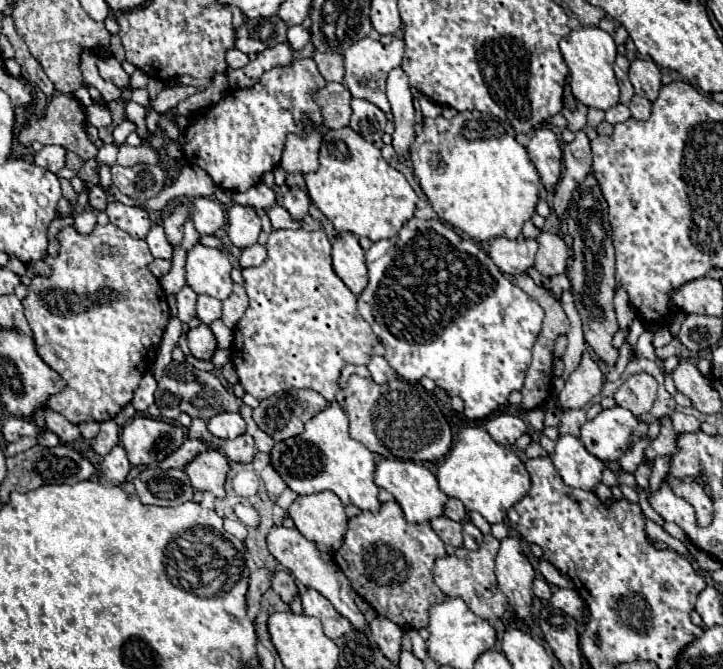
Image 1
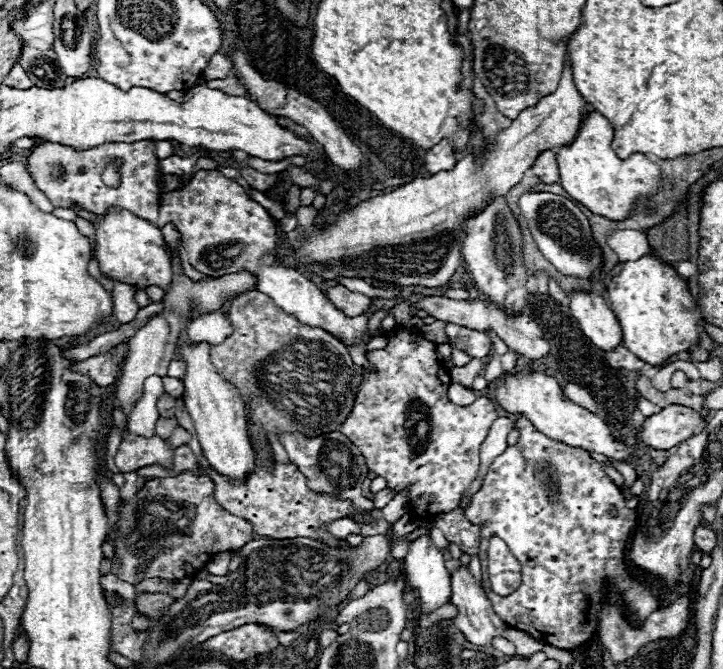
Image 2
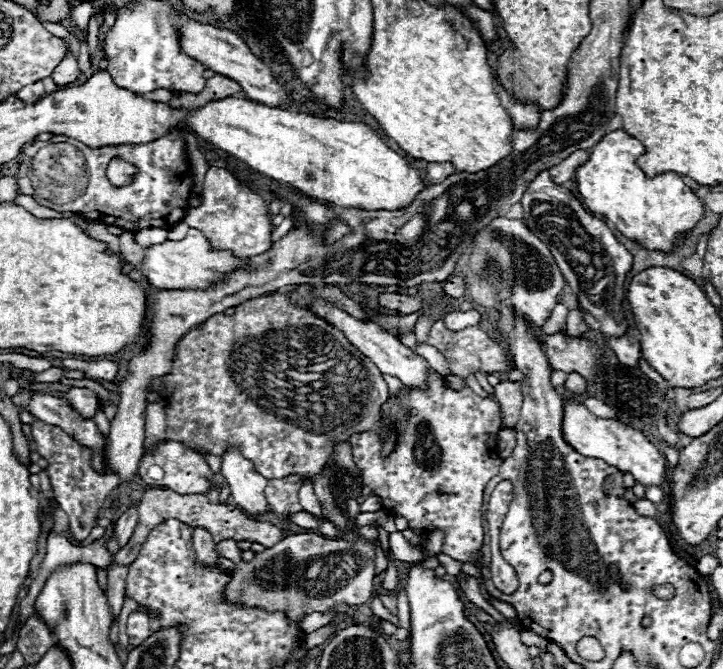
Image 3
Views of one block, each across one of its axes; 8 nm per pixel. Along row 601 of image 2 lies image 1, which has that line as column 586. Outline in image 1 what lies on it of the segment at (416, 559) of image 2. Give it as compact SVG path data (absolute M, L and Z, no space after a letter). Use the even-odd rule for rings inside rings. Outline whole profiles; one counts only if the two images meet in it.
M614 406L610 410L602 410L594 420L588 420L582 428L580 428L580 440L584 444L584 448L594 454L596 458L600 460L606 460L606 462L616 462L632 444L632 440L640 438L644 432L646 432L648 424L642 424L638 422L628 410L620 408L620 406Z

